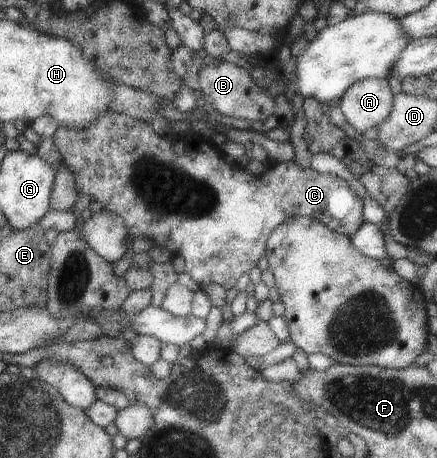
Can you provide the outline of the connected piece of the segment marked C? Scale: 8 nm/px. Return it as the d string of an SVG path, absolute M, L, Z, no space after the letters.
M108 111L85 130L61 125L51 138L63 155L61 163L73 171L78 191L90 194L92 201L101 203L103 209L122 217L133 239L148 237L154 246L164 251L168 249L173 257L182 255L185 271L199 285L220 283L226 290L234 287L244 273L256 266L269 237L286 219L308 216L346 236L355 234L364 222L364 200L337 175L321 174L312 168L302 169L293 161L270 165L264 175L251 175L247 168L224 161L214 147L196 137L162 137L154 133L149 122L126 114Z

